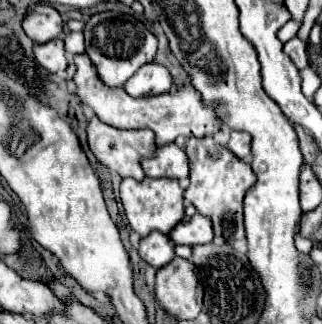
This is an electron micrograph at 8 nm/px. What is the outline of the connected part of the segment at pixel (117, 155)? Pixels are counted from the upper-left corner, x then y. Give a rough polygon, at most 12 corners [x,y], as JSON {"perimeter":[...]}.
{"perimeter":[[88,123],[98,163],[142,181],[140,161],[154,157],[154,131]]}

